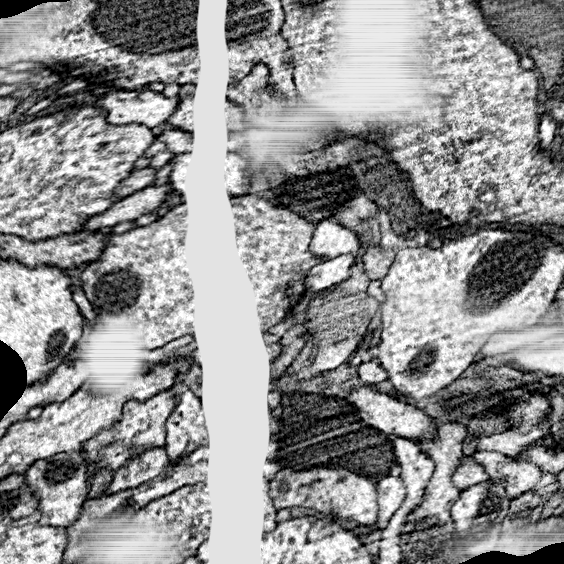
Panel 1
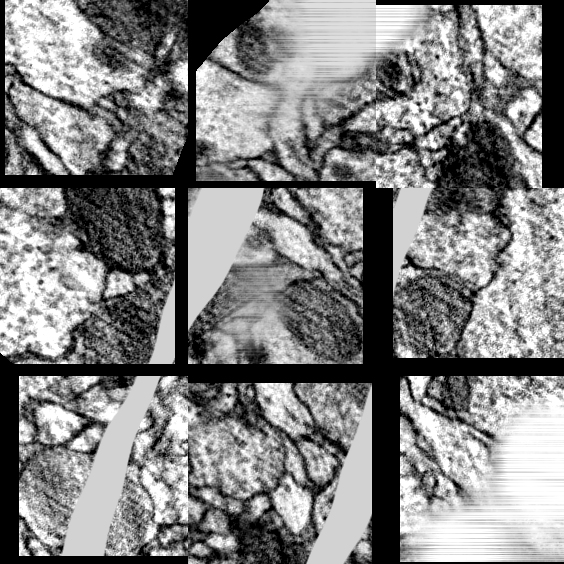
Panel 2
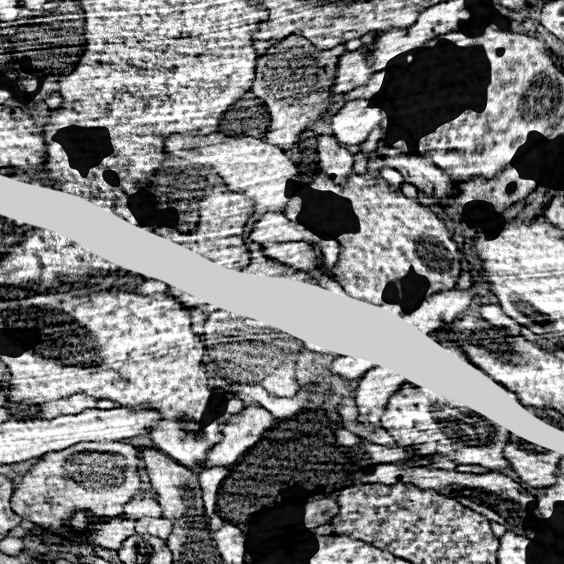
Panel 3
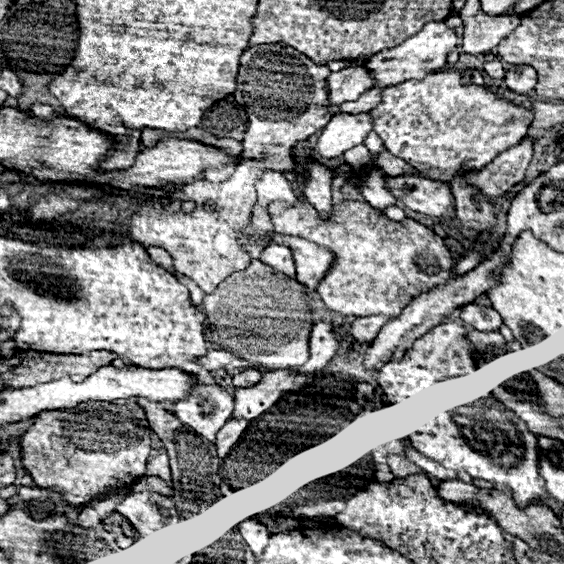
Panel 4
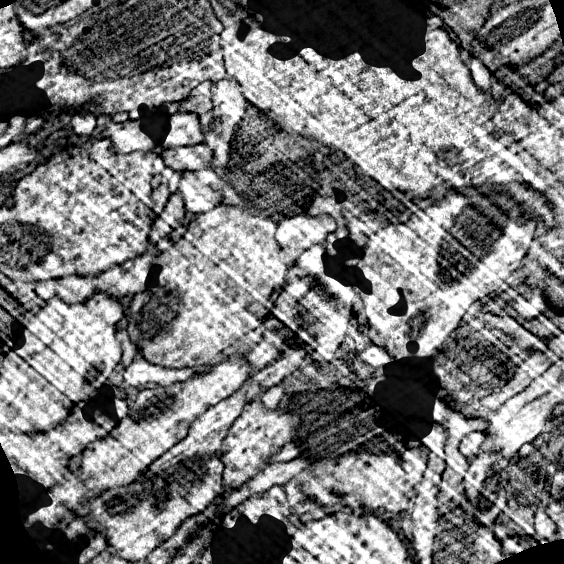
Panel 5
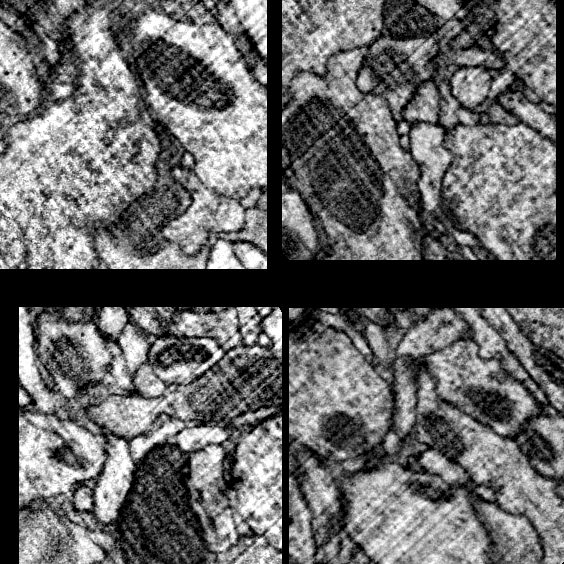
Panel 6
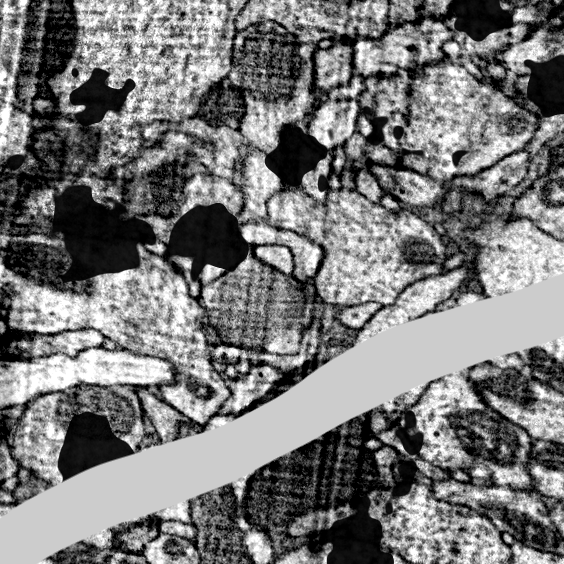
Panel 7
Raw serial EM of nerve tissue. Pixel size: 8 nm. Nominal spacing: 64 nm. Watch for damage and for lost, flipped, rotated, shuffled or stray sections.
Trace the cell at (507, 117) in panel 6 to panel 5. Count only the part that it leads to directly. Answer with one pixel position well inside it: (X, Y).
(160, 196)

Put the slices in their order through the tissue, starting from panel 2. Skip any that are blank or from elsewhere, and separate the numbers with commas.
2, 4, 7, 3, 6, 1, 5

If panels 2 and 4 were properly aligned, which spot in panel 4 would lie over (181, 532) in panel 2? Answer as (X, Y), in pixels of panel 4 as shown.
(181, 283)

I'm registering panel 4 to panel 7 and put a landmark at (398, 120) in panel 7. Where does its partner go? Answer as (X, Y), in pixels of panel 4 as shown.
(400, 128)

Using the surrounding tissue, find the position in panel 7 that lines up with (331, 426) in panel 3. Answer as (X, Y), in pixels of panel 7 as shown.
(353, 431)

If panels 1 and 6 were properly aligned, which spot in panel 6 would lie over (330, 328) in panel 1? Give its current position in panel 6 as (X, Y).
(54, 551)

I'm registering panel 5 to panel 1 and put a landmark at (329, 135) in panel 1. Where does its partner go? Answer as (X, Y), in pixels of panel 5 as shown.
(276, 134)

